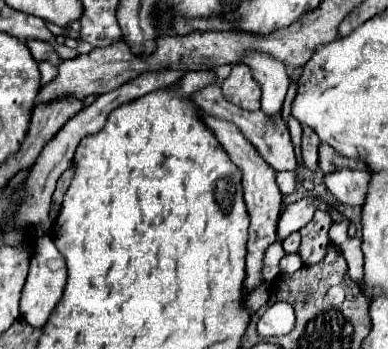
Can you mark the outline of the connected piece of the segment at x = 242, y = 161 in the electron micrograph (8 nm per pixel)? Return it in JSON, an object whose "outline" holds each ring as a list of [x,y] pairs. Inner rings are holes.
{"outline":[[[200,113],[200,119],[204,121],[204,125],[208,129],[212,129],[212,133],[220,141],[222,149],[228,153],[230,161],[242,171],[244,201],[246,201],[246,207],[250,213],[250,239],[248,239],[248,257],[246,257],[246,289],[252,291],[256,285],[262,283],[260,267],[262,267],[264,251],[270,243],[276,241],[276,221],[280,217],[280,207],[282,207],[282,193],[274,181],[276,171],[262,159],[262,155],[256,151],[256,147],[252,147],[252,143],[246,141],[246,137],[240,133],[240,129],[232,121],[218,119],[218,117],[212,117],[206,113]]]}

